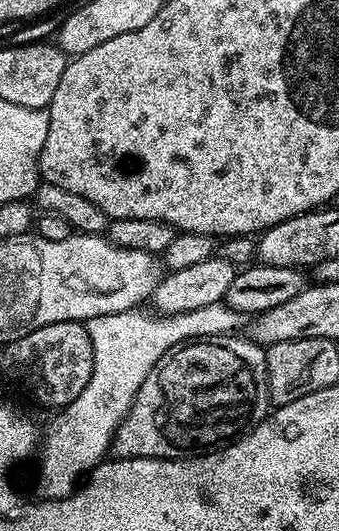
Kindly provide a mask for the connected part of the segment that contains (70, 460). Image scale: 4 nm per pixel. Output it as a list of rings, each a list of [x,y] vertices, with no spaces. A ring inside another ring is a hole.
[[[222,302],[212,304],[208,308],[196,308],[196,312],[180,312],[179,314],[159,314],[157,312],[149,312],[145,314],[145,309],[135,308],[125,310],[124,312],[116,312],[112,316],[96,316],[85,323],[88,336],[92,340],[92,352],[94,353],[94,363],[92,364],[92,380],[88,380],[88,388],[84,388],[84,392],[80,392],[80,396],[76,396],[76,400],[72,400],[68,405],[61,407],[57,411],[58,414],[51,420],[47,426],[44,426],[44,433],[40,438],[40,458],[42,454],[42,463],[38,466],[38,490],[42,493],[43,499],[67,498],[72,496],[74,491],[78,489],[80,483],[89,475],[90,471],[103,461],[111,453],[114,444],[114,433],[120,428],[120,424],[128,416],[128,412],[132,408],[132,400],[136,400],[136,394],[140,392],[140,384],[144,384],[144,376],[148,376],[148,372],[152,372],[152,368],[156,364],[156,360],[160,360],[160,356],[164,356],[164,352],[168,352],[168,348],[172,348],[181,342],[189,342],[191,338],[206,338],[210,334],[234,334],[237,326],[244,322],[243,315],[238,314],[231,306],[227,306]]]

